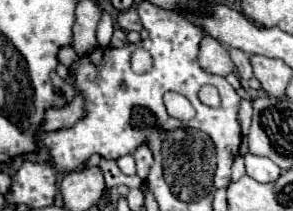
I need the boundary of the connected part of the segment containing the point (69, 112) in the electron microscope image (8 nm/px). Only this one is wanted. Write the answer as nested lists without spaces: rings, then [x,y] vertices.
[[[75,91],[73,101],[65,105],[63,109],[49,109],[45,113],[45,125],[41,127],[43,131],[59,131],[59,129],[69,129],[73,127],[79,119],[87,115],[85,111],[85,99],[79,91]]]

